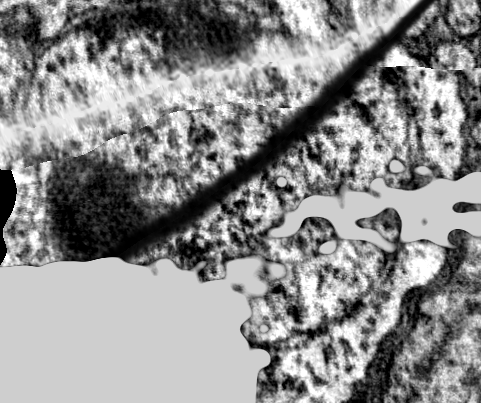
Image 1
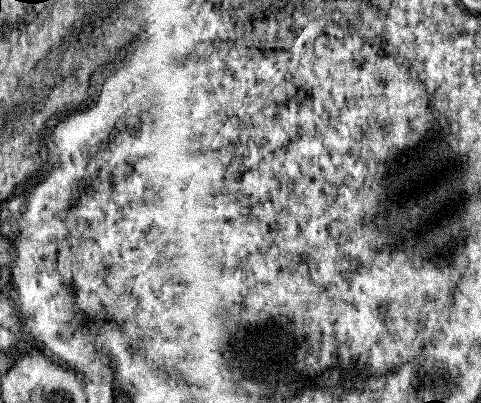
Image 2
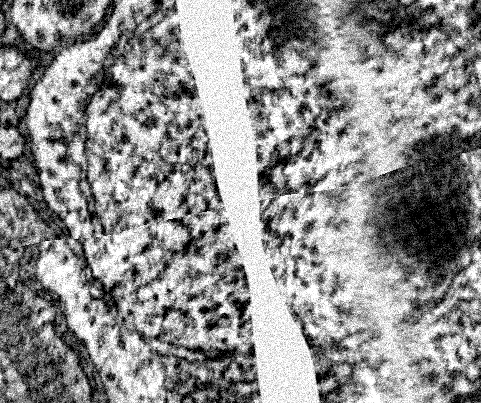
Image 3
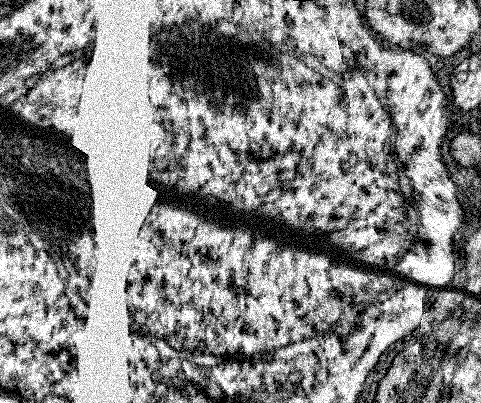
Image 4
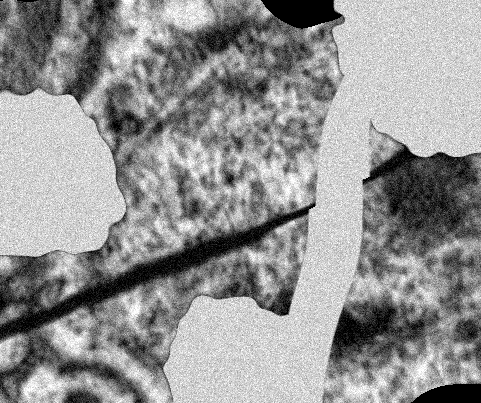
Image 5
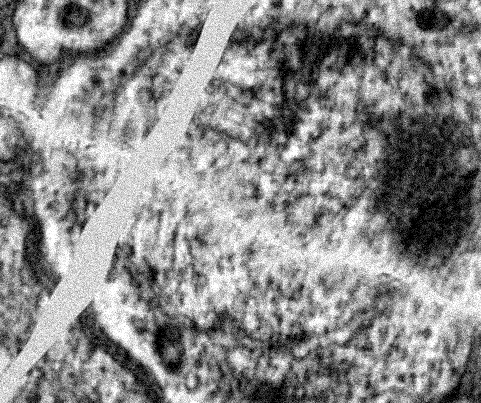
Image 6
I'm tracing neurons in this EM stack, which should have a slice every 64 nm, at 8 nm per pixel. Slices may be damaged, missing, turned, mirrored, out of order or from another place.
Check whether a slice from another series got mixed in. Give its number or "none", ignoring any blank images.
none

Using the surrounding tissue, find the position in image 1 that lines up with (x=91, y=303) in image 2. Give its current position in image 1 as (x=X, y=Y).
(x=378, y=89)

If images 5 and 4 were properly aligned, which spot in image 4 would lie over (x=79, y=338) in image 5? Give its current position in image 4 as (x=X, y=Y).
(x=402, y=81)

